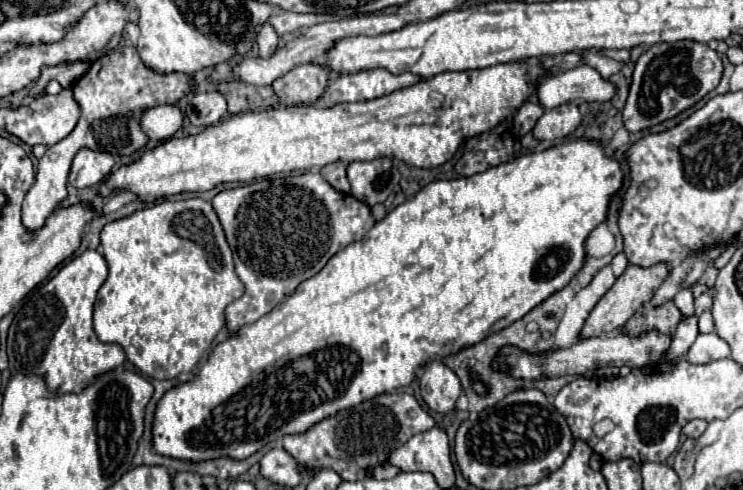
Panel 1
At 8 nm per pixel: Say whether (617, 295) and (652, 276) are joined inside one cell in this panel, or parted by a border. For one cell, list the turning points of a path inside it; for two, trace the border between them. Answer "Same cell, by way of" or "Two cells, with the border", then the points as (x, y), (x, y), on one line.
Same cell, by way of (634, 283)

